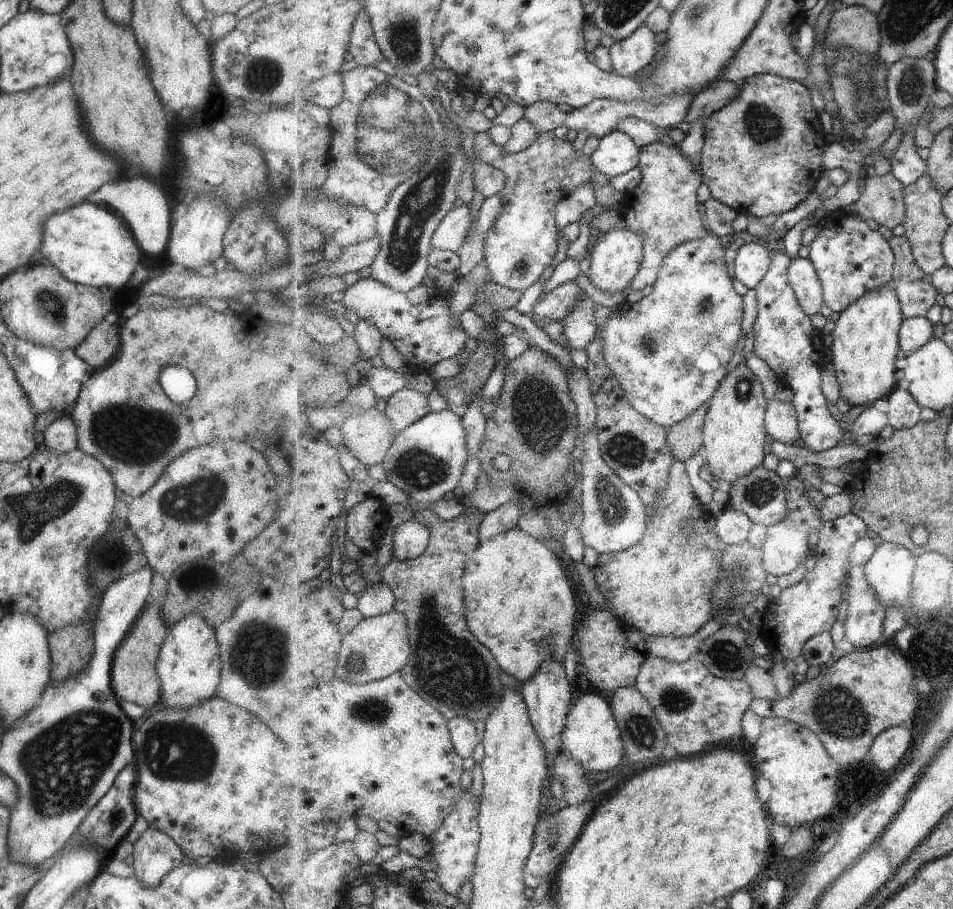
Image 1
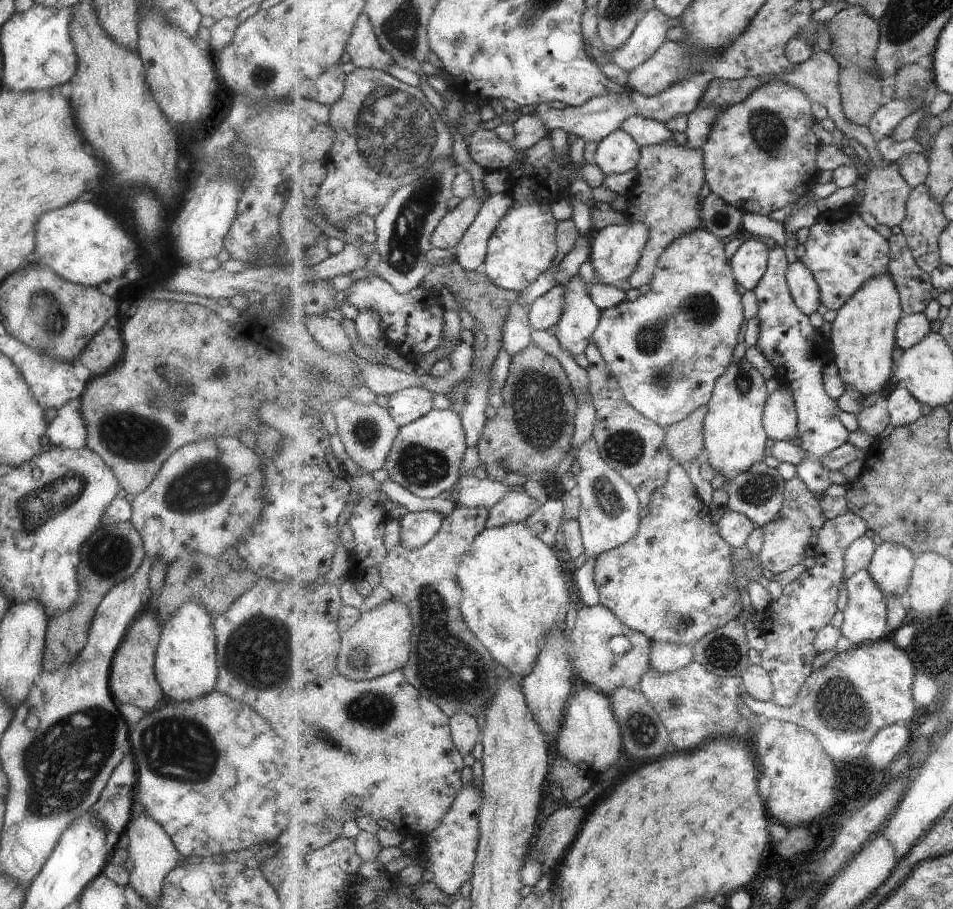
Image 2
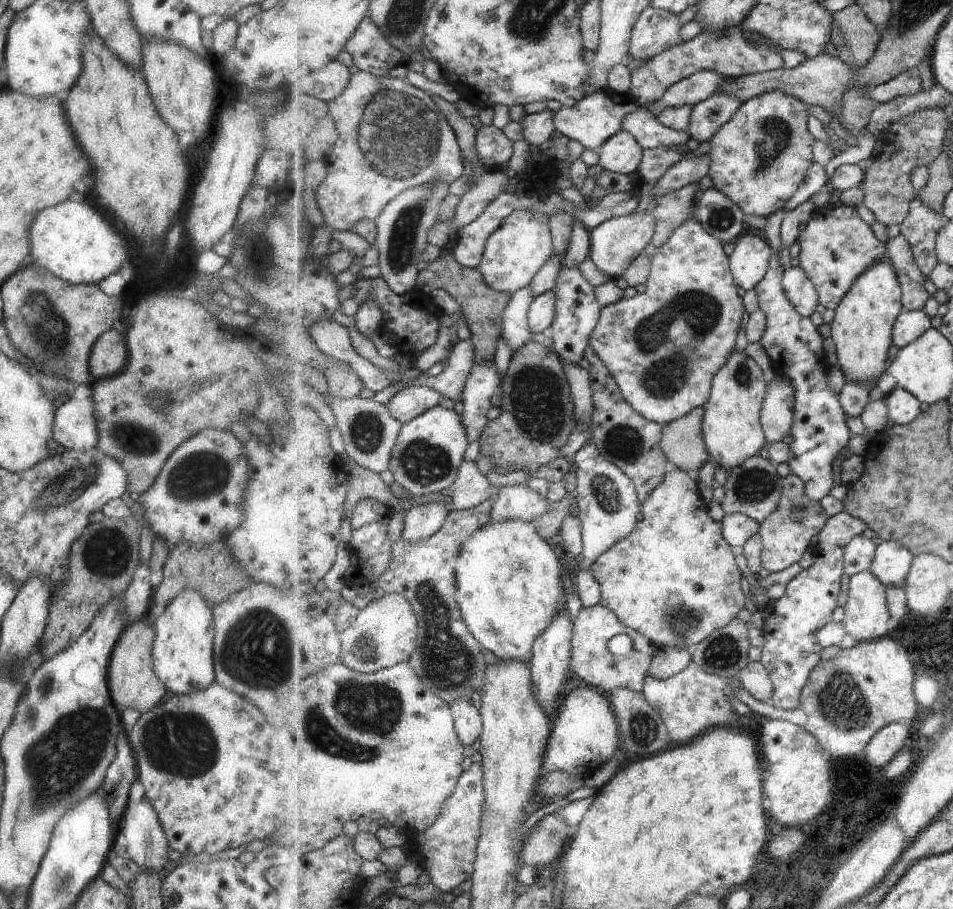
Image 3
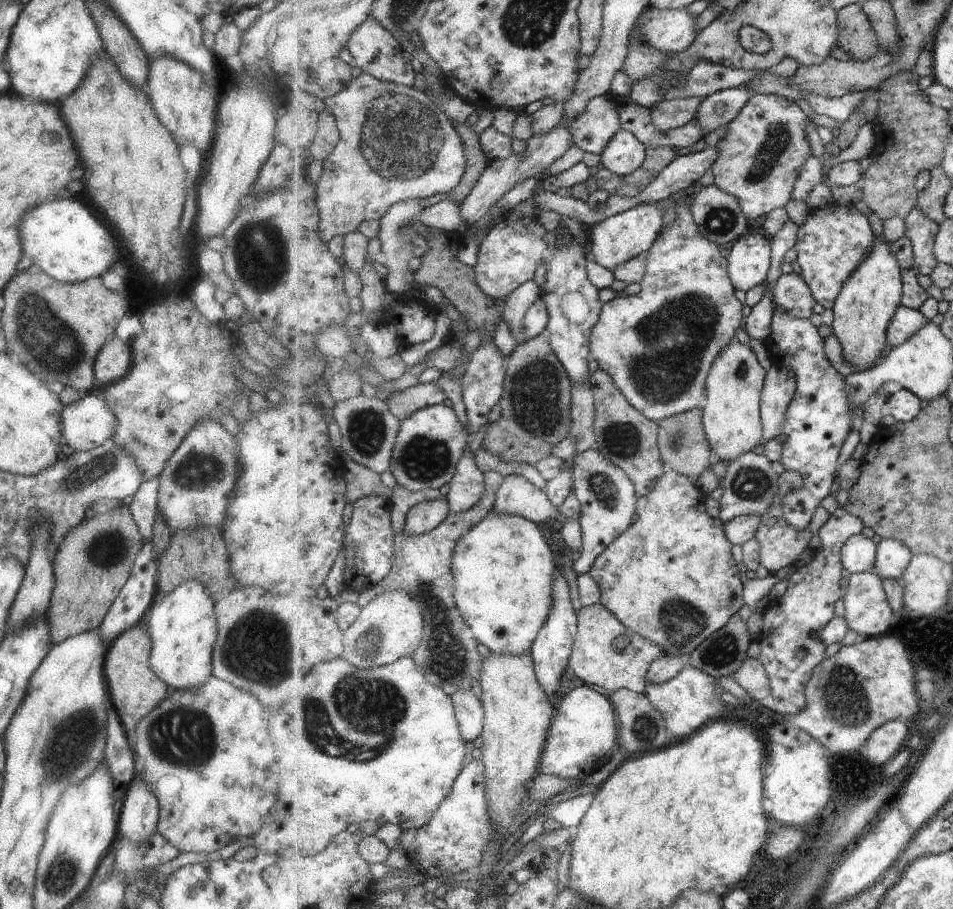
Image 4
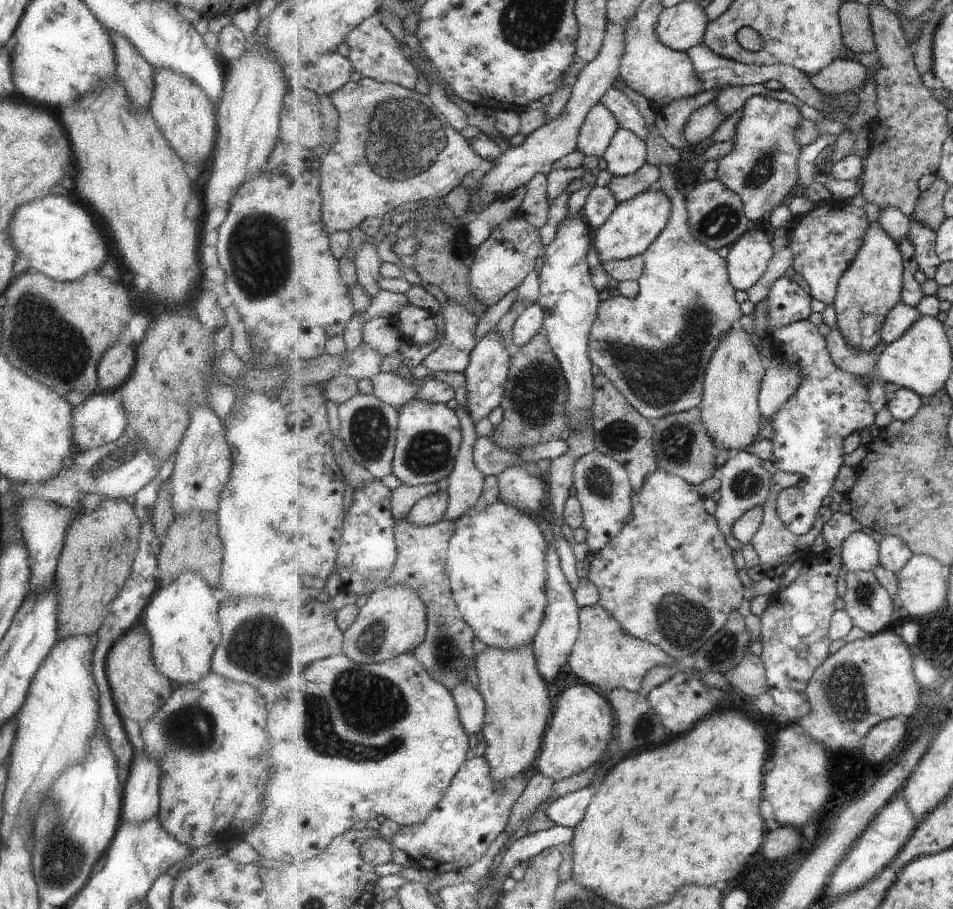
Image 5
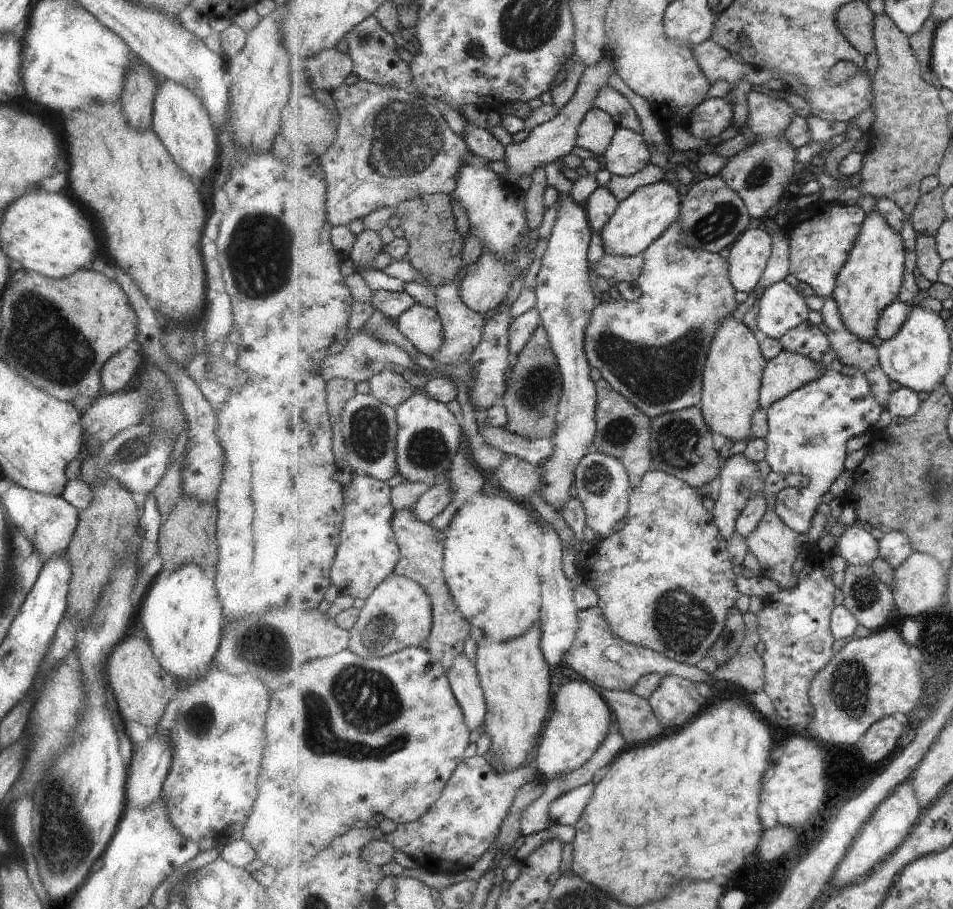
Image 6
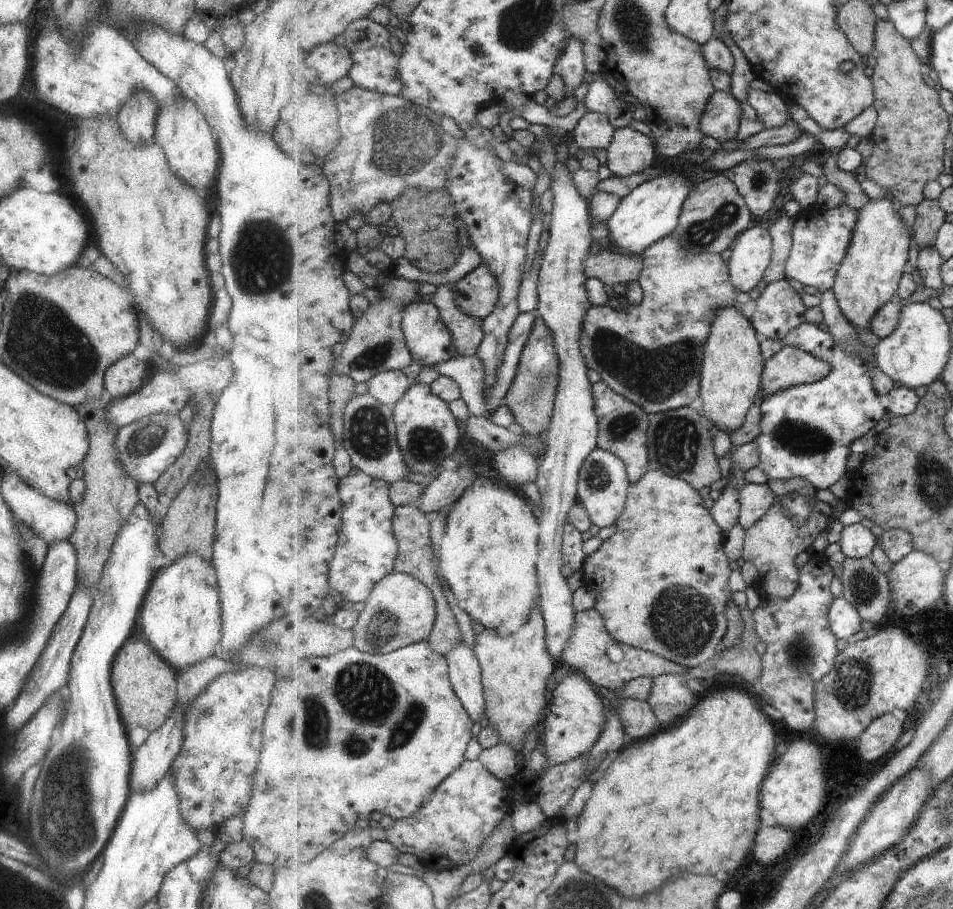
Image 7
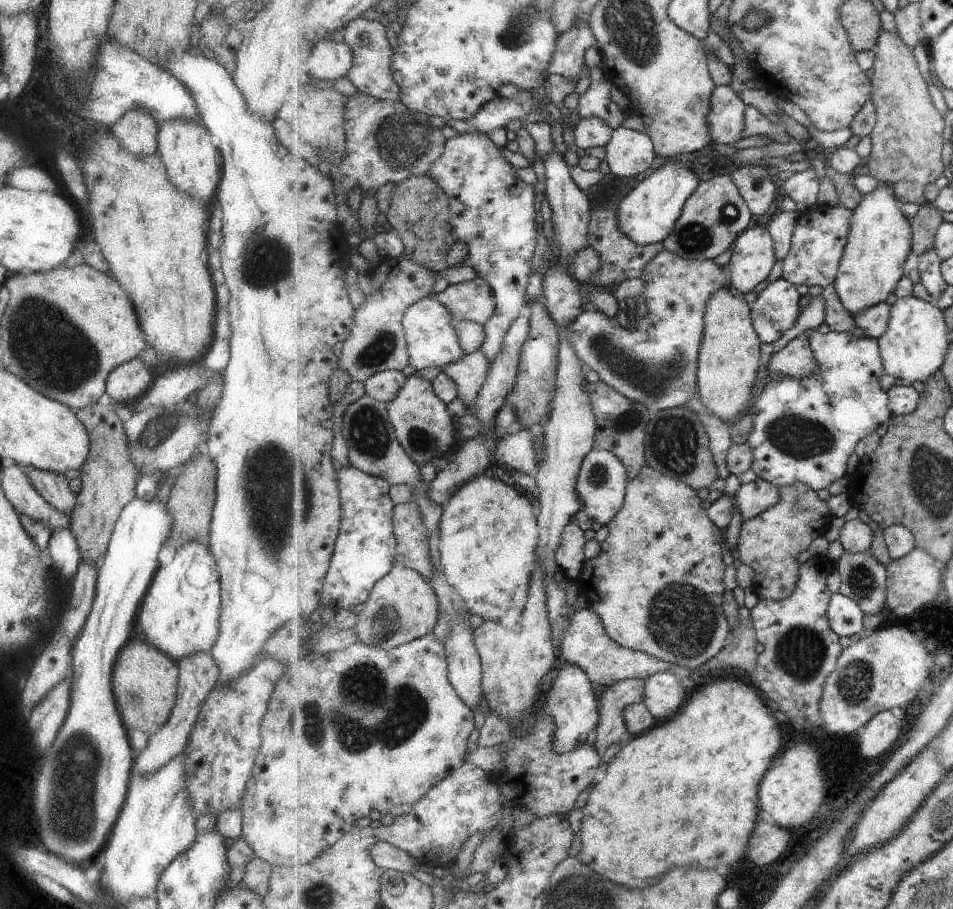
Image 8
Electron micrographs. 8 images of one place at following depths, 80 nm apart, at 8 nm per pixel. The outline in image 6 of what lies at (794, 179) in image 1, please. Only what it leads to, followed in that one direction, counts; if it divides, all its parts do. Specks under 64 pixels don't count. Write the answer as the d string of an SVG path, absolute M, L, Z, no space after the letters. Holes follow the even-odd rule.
M750 91L747 96L748 121L744 135L755 136L745 150L732 156L721 169L720 175L729 188L741 195L747 205L749 214L757 220L767 216L767 212L781 200L789 182L795 176L797 149L788 141L784 133L795 118L796 110L783 99L769 96L757 91Z

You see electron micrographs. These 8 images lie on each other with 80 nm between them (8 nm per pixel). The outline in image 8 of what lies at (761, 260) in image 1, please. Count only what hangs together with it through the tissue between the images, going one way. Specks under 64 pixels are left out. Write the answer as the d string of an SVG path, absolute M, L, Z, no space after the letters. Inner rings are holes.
M763 226L748 228L732 246L732 256L727 264L731 272L731 287L741 294L753 292L769 278L776 260L770 230Z

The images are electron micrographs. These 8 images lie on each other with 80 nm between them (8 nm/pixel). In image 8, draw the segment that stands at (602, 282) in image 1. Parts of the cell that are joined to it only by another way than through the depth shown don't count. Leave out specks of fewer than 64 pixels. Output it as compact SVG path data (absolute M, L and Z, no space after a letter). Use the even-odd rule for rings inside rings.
M663 160L655 172L635 185L619 202L619 228L638 245L662 243L674 232L677 221L682 217L683 207L700 184L697 173L685 168L683 164L667 163Z

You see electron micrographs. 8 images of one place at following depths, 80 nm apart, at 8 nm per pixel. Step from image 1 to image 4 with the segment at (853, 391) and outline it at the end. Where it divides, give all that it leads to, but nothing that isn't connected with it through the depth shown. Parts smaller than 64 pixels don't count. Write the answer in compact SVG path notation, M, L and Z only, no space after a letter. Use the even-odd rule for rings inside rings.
M875 236L873 248L863 264L843 284L843 290L833 309L836 315L832 326L833 334L843 346L845 360L851 362L860 372L873 368L881 360L881 354L888 343L887 334L891 320L899 306L902 306L903 288L901 268L889 242Z

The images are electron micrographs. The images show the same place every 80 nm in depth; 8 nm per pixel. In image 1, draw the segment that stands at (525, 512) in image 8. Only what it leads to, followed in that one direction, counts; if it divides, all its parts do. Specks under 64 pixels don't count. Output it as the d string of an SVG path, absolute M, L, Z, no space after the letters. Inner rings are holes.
M519 526L483 540L467 562L463 586L466 618L471 632L495 654L505 672L525 683L539 673L546 661L565 660L567 648L571 647L575 636L577 604L559 558L545 542L529 536Z

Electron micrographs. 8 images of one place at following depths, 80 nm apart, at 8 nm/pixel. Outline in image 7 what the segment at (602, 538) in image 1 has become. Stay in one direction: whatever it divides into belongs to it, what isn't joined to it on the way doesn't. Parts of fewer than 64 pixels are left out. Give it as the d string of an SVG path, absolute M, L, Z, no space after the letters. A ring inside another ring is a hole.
M595 449L583 463L578 482L578 497L588 510L592 523L599 528L613 526L626 509L630 478L626 463L611 451Z

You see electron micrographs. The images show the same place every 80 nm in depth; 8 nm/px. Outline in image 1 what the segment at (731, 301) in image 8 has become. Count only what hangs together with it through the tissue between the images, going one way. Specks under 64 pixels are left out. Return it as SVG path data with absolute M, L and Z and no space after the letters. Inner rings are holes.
M746 364L737 365L719 386L709 403L703 430L705 464L716 481L727 482L732 487L763 465L768 453L765 447L768 402L763 396L763 384Z

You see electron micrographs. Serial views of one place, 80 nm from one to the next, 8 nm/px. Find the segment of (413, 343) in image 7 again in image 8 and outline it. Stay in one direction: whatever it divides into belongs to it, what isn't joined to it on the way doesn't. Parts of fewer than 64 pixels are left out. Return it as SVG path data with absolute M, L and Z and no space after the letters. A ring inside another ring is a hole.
M436 296L421 299L406 310L403 324L406 330L410 365L415 367L416 370L440 368L443 371L446 366L467 355L465 349L461 346L450 316L451 312L441 304Z

